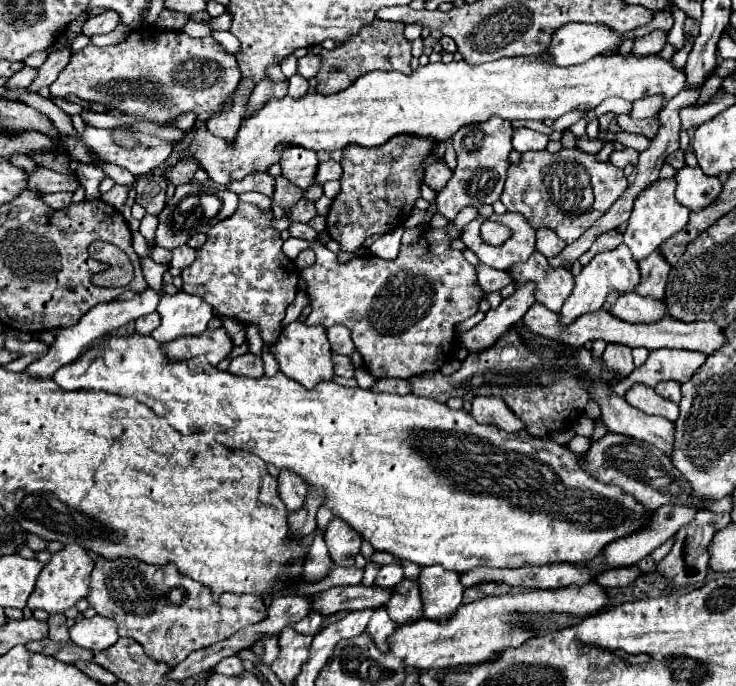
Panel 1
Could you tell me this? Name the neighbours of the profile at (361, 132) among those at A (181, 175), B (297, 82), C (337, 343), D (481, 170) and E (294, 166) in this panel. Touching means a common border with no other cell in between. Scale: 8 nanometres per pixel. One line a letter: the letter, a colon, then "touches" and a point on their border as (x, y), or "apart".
A: touches (191, 159)
B: touches (296, 98)
C: apart
D: touches (481, 122)
E: touches (291, 146)

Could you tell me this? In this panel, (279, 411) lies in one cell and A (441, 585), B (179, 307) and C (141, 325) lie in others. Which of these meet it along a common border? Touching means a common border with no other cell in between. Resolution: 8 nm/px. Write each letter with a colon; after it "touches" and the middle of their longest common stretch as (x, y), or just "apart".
A: touches (442, 566)
B: touches (154, 339)
C: touches (141, 334)

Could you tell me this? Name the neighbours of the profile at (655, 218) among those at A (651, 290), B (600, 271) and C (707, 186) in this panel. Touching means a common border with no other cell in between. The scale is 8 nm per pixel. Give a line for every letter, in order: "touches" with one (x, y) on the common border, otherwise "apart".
A: touches (646, 256)
B: touches (630, 252)
C: touches (676, 197)

